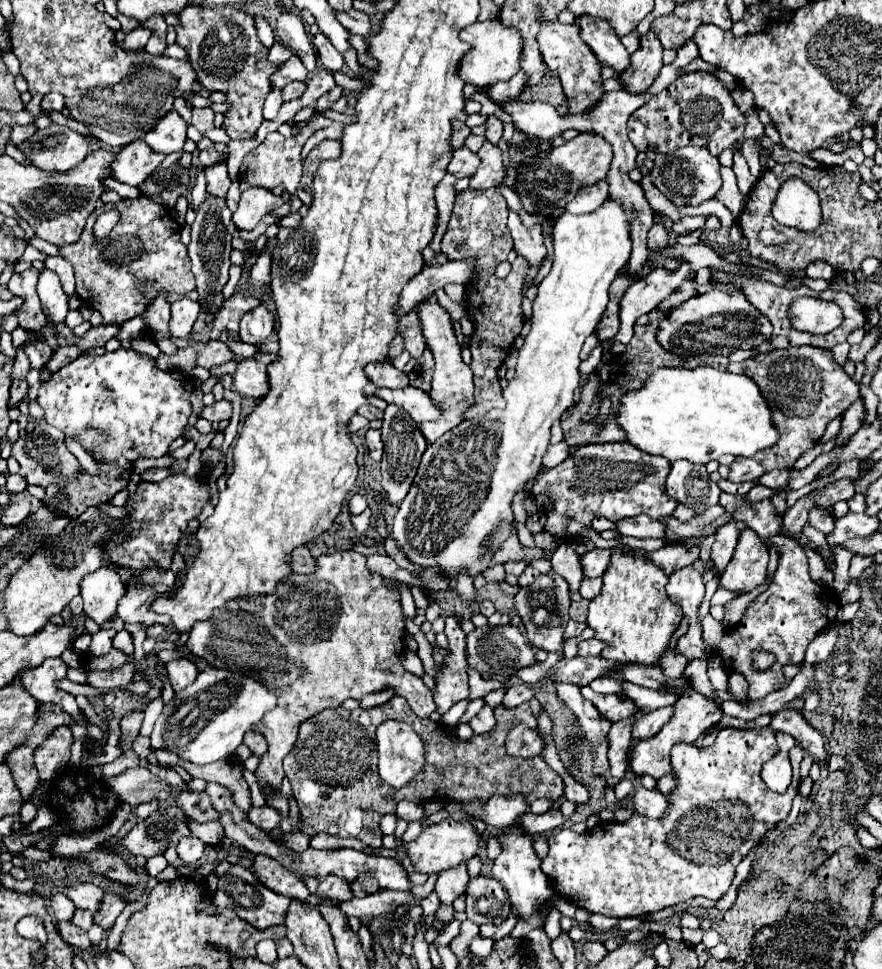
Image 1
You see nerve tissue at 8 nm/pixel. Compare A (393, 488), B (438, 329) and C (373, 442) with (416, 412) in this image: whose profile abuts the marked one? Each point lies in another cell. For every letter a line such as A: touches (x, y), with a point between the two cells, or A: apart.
A: touches (404, 411)
B: touches (440, 406)
C: apart

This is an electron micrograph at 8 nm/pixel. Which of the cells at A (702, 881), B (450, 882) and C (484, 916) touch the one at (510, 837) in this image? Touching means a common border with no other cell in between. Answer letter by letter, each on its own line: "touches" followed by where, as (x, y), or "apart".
A: touches (547, 875)
B: apart
C: touches (504, 889)

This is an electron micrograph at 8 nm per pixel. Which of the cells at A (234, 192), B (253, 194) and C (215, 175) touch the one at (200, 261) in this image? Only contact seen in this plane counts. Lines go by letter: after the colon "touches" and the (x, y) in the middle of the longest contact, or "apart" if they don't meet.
A: touches (227, 205)
B: touches (232, 221)
C: touches (215, 195)

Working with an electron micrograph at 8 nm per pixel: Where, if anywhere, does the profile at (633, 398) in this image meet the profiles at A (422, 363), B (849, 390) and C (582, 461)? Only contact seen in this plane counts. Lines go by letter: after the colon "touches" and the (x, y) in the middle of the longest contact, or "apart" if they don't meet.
A: apart
B: touches (770, 409)
C: touches (648, 452)

